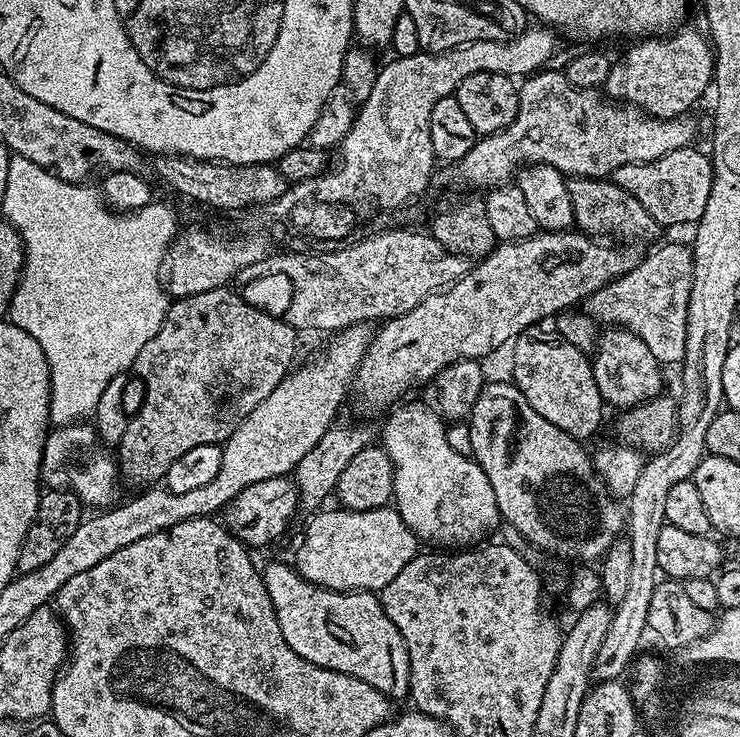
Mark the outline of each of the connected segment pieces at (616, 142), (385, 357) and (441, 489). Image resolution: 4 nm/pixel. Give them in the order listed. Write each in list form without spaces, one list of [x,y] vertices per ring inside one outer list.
[[[541,70],[525,79],[519,85],[518,114],[510,126],[506,126],[495,136],[477,139],[476,145],[458,161],[460,180],[469,184],[469,189],[491,190],[507,184],[517,175],[518,170],[530,164],[545,164],[554,170],[563,172],[565,177],[608,178],[618,166],[650,162],[654,158],[662,158],[662,154],[670,154],[670,150],[687,148],[696,136],[696,124],[691,115],[676,116],[672,120],[659,120],[657,116],[649,116],[643,108],[627,102],[617,102],[607,95],[591,88],[575,88],[570,86],[563,71],[548,72]]]
[[[579,230],[563,232],[537,231],[528,240],[510,240],[497,243],[494,251],[483,257],[458,282],[454,282],[443,292],[435,292],[428,296],[414,310],[396,316],[392,320],[383,321],[381,332],[377,331],[358,370],[354,381],[354,396],[357,396],[368,408],[382,408],[399,401],[403,392],[411,390],[415,384],[435,381],[436,376],[448,364],[459,360],[480,360],[500,347],[511,345],[517,336],[529,331],[531,324],[539,320],[555,317],[557,314],[571,309],[585,301],[602,285],[618,279],[622,274],[634,270],[642,256],[632,246],[611,248],[610,245],[596,244],[593,237]]]
[[[404,404],[393,407],[388,421],[384,424],[384,440],[382,446],[394,466],[394,507],[400,513],[402,522],[410,526],[417,541],[435,546],[440,550],[464,550],[469,546],[479,545],[487,541],[488,536],[502,524],[498,510],[498,502],[494,498],[494,486],[490,486],[490,478],[477,464],[472,456],[454,454],[448,441],[448,429],[439,411],[427,408],[424,404]]]

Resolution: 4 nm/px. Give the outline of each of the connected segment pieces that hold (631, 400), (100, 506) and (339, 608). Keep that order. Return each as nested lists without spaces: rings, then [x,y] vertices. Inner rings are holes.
[[[608,326],[599,333],[591,357],[594,370],[594,382],[598,382],[598,394],[605,405],[613,404],[616,410],[627,410],[636,407],[661,395],[660,361],[650,354],[646,342],[625,328]]]
[[[81,422],[71,424],[65,428],[53,427],[44,439],[42,450],[42,462],[40,463],[40,478],[45,489],[65,488],[74,493],[80,499],[81,505],[92,507],[92,510],[104,510],[117,503],[116,476],[118,477],[118,460],[115,455],[108,452],[99,436],[96,435],[95,427],[91,423]]]
[[[291,563],[263,565],[262,575],[282,638],[286,638],[286,646],[294,654],[323,668],[362,678],[362,682],[370,682],[393,701],[409,695],[410,654],[402,634],[398,634],[398,626],[390,622],[380,605],[379,595],[317,588],[301,578]]]

